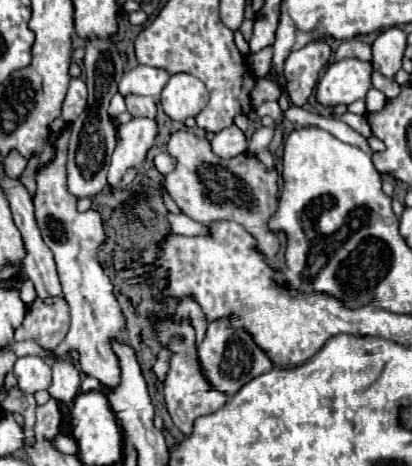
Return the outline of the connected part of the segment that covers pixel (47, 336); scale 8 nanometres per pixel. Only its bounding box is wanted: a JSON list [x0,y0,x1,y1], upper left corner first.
[17,293,69,351]

